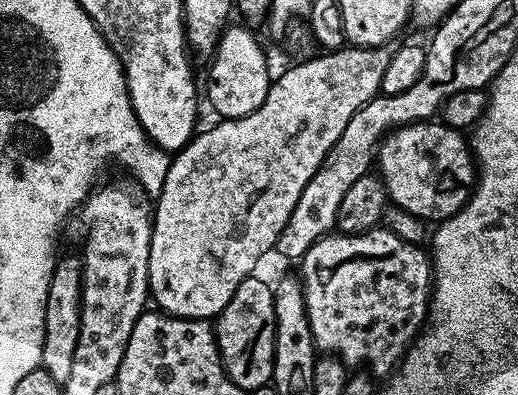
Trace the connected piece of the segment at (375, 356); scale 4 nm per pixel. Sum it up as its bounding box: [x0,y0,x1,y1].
[298,227,432,378]

